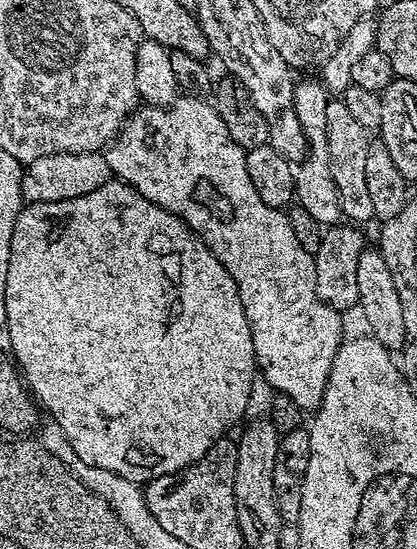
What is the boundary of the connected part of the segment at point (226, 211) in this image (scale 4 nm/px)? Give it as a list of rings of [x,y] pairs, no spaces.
[[[180,96],[170,106],[141,105],[129,117],[128,121],[121,126],[119,135],[108,143],[103,155],[106,164],[110,164],[113,175],[119,181],[125,182],[128,186],[133,186],[139,194],[146,196],[146,200],[158,204],[166,212],[181,218],[204,241],[206,248],[210,248],[210,252],[214,252],[214,256],[220,261],[222,268],[226,268],[226,272],[230,272],[230,276],[238,288],[238,296],[242,300],[246,320],[250,324],[250,336],[254,340],[256,365],[259,373],[269,381],[275,393],[290,396],[290,400],[294,400],[294,404],[298,404],[298,408],[302,408],[305,412],[319,410],[320,401],[326,392],[330,368],[334,364],[334,356],[338,352],[342,339],[345,337],[344,326],[340,323],[341,311],[334,309],[333,306],[326,305],[318,296],[314,255],[306,252],[306,248],[302,248],[302,244],[298,244],[297,238],[294,237],[294,228],[290,228],[290,220],[284,210],[275,210],[270,208],[270,204],[262,204],[257,190],[254,189],[254,184],[250,184],[249,174],[246,173],[246,152],[238,144],[234,144],[234,140],[230,140],[230,132],[226,132],[226,124],[222,124],[222,116],[218,116],[216,107],[212,105],[211,101],[200,96]]]

